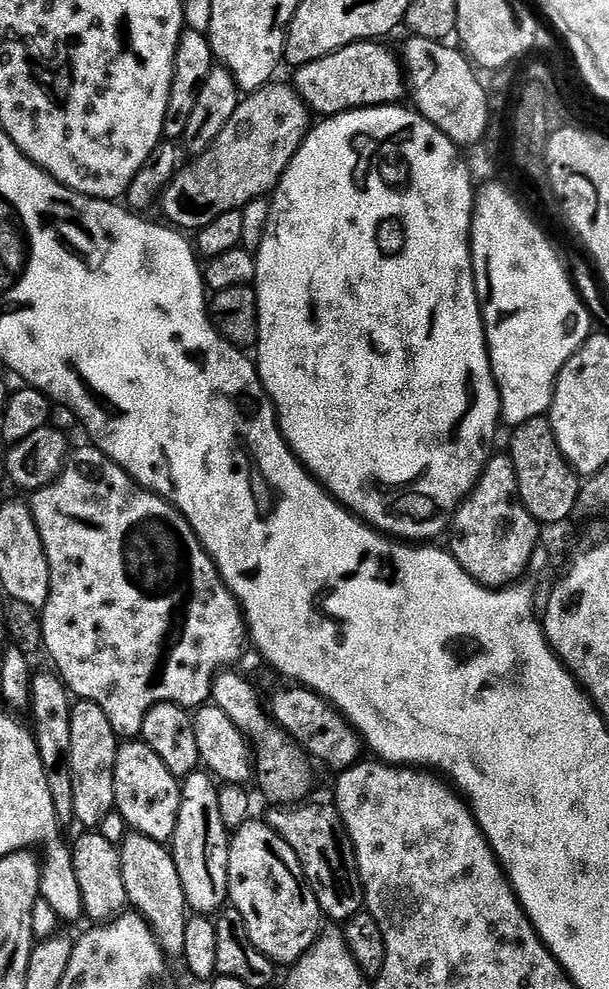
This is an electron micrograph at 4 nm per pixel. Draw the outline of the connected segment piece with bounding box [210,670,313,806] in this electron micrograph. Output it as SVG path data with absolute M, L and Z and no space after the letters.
M224 670L219 673L212 681L211 703L216 704L222 710L226 710L226 714L230 714L230 722L234 722L234 726L238 726L249 741L254 745L254 776L258 781L260 779L260 788L266 795L280 806L292 806L300 800L308 792L308 787L312 784L312 768L309 757L303 748L272 719L271 715L266 714L266 708L256 701L256 692L252 689L252 684L244 676L232 672L236 670Z

